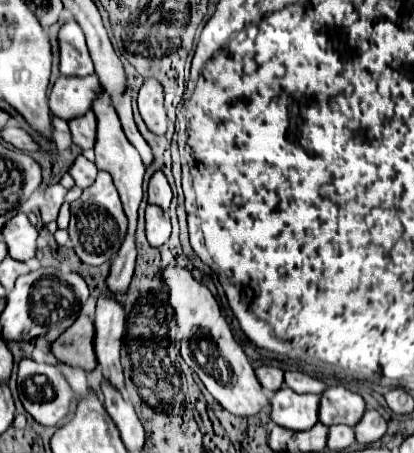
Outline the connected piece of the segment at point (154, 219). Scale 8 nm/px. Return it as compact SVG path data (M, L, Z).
M148 206L146 208L146 238L150 246L158 248L164 242L168 242L170 232L172 232L170 216L164 214L158 206Z

